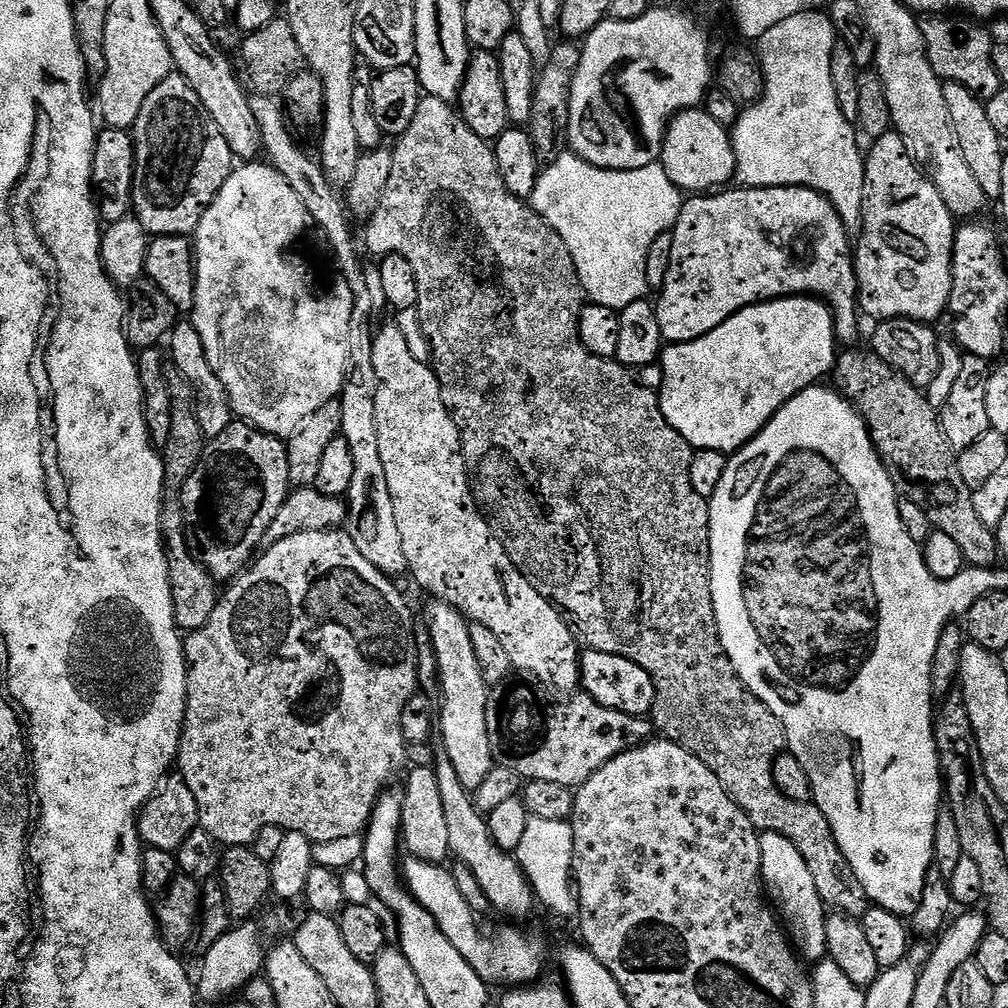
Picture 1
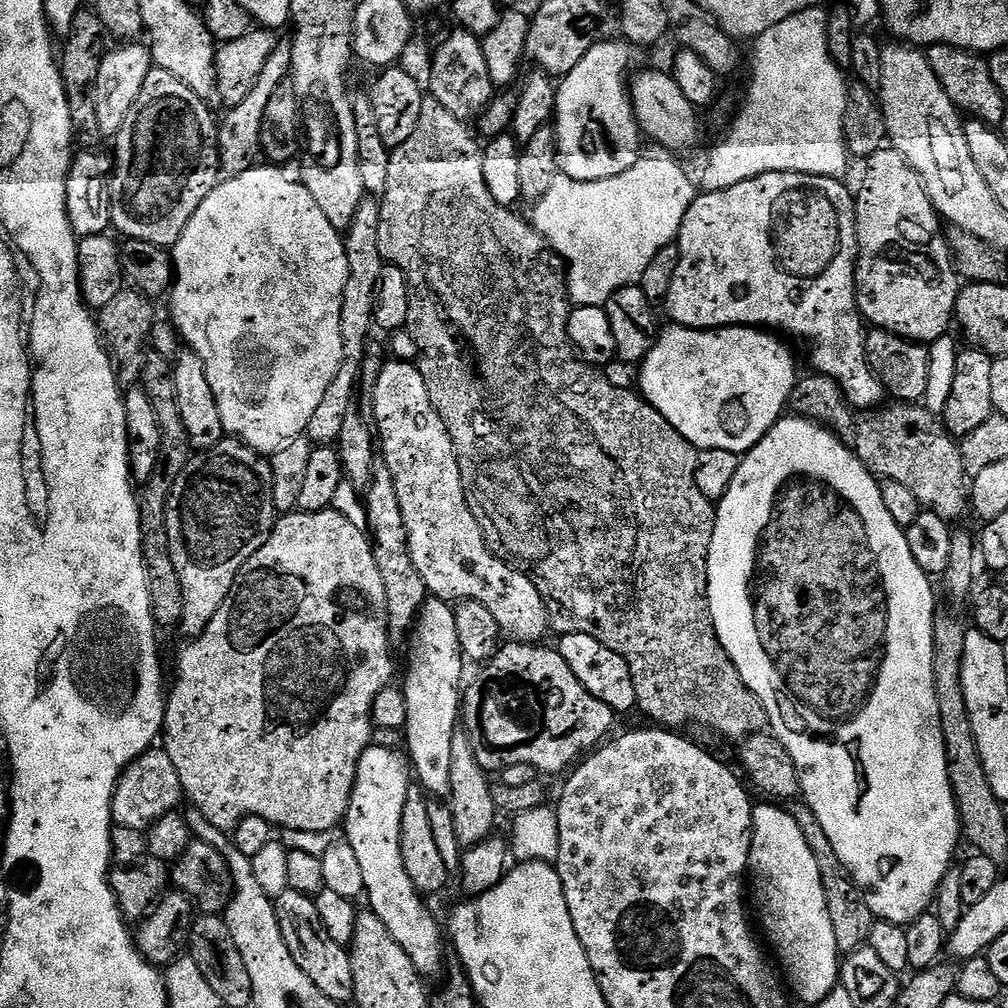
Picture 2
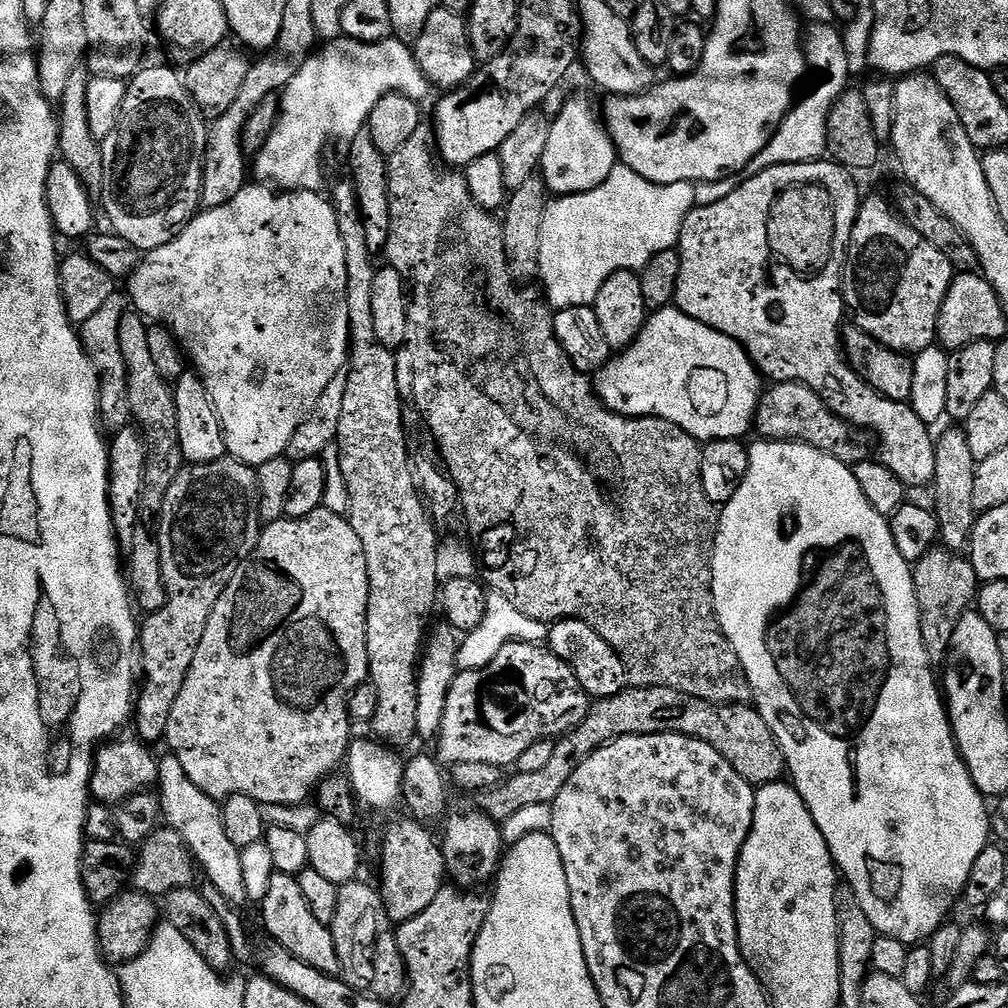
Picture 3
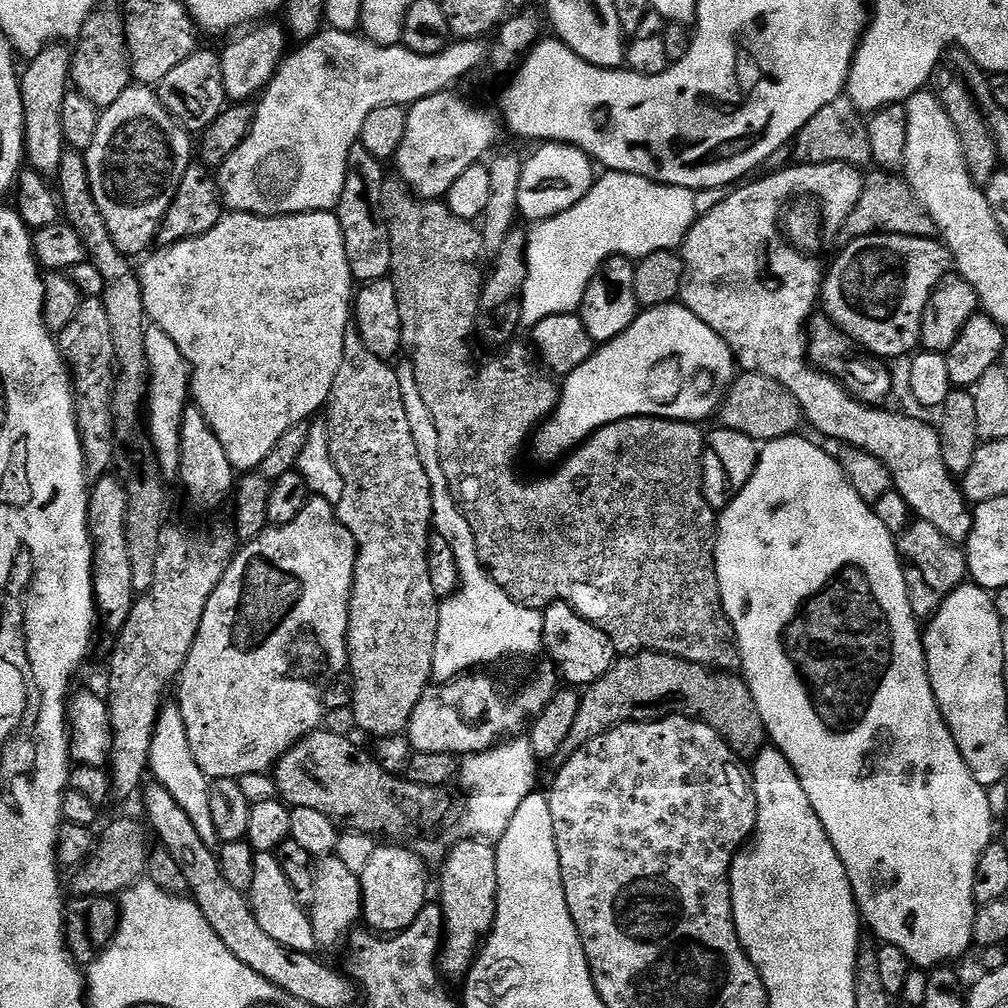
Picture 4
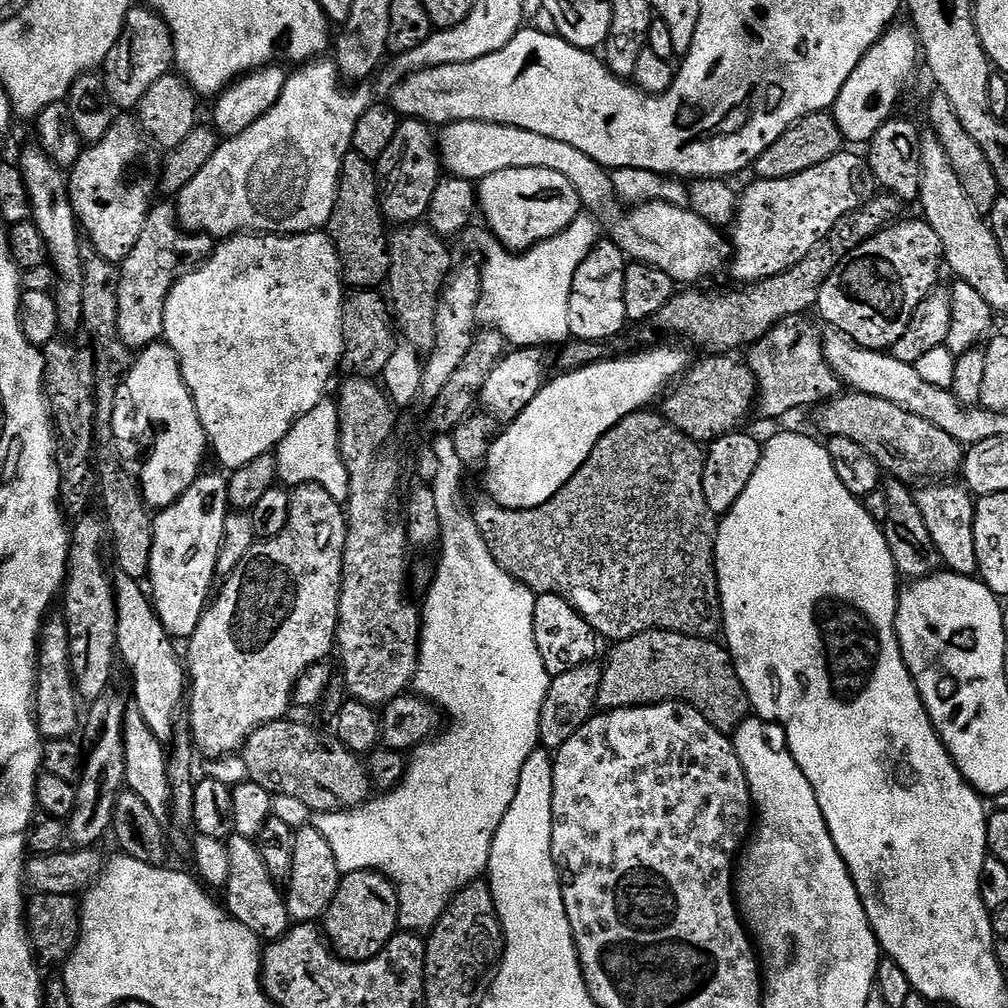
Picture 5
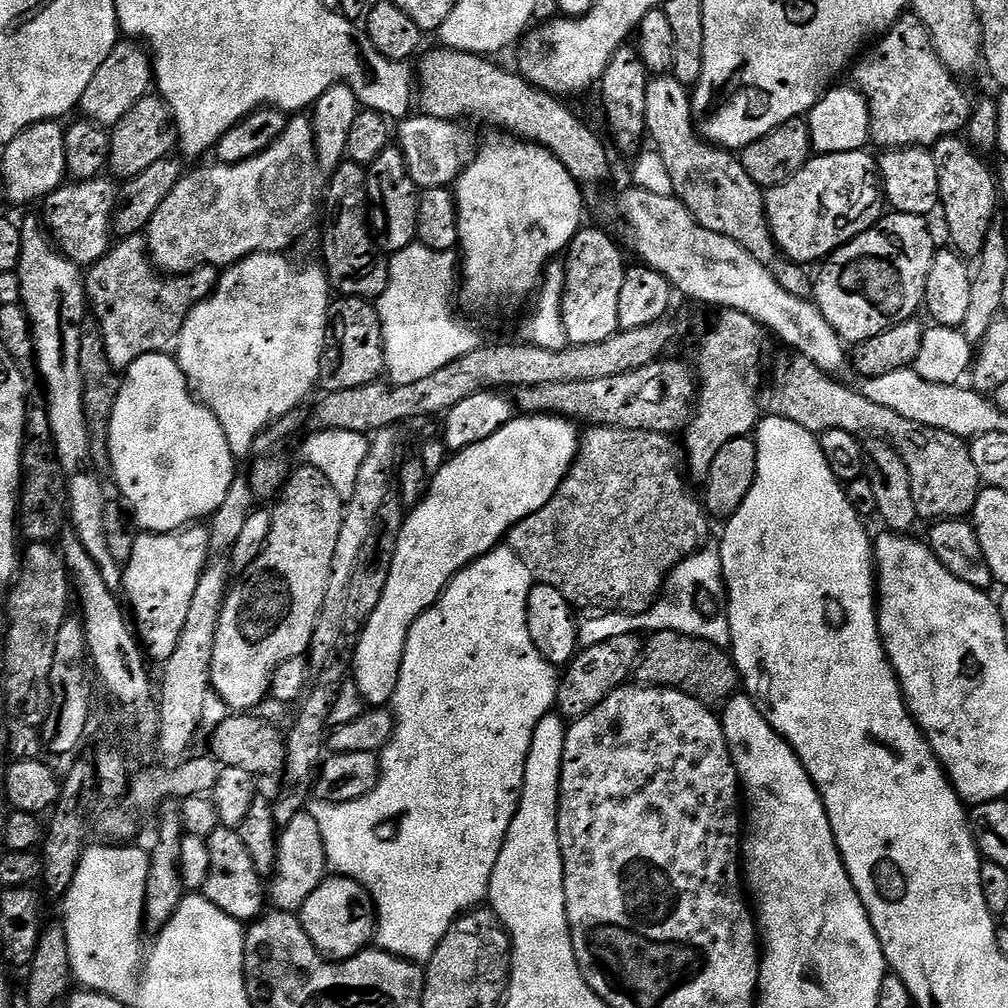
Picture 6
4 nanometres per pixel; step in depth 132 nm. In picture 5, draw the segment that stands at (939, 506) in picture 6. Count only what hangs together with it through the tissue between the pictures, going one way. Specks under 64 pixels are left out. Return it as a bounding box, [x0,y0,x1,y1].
[815,390,965,482]

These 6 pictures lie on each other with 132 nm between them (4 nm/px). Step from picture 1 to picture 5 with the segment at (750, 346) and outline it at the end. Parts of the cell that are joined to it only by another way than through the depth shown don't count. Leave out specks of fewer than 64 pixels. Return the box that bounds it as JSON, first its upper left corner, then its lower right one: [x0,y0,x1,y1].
[482,348,690,510]

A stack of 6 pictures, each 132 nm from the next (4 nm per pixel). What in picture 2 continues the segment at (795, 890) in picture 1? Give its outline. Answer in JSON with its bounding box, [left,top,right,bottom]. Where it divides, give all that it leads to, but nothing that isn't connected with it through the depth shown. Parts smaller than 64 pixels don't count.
[748,802,842,1006]

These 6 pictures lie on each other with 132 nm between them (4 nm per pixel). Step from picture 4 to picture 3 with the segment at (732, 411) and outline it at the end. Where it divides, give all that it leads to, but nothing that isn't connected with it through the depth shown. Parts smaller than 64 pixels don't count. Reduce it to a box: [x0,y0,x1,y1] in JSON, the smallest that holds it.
[754,382,869,466]

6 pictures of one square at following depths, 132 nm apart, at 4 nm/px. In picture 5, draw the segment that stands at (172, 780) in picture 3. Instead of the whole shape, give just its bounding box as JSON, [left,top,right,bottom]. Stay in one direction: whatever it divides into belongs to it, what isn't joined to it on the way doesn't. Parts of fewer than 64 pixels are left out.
[112,571,186,742]

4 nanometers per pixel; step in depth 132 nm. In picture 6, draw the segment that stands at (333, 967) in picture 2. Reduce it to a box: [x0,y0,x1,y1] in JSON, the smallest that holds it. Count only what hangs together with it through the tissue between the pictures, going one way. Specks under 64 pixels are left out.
[202,826,266,922]

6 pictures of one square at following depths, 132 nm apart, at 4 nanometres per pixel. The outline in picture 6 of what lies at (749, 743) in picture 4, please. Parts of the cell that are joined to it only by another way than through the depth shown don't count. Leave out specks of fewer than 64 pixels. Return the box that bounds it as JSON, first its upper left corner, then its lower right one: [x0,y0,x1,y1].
[634,631,738,710]

